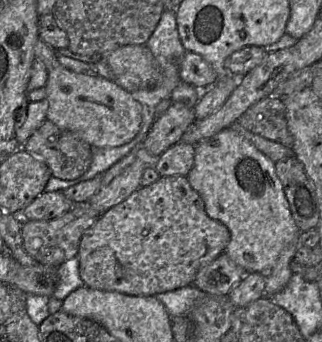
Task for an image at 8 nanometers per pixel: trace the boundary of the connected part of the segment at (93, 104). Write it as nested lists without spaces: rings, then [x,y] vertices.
[[[59,64],[48,71],[45,89],[49,103],[47,119],[59,128],[77,134],[91,146],[99,148],[122,146],[130,142],[140,130],[142,123],[141,104],[132,97],[129,91],[120,87],[113,80],[76,73]]]

